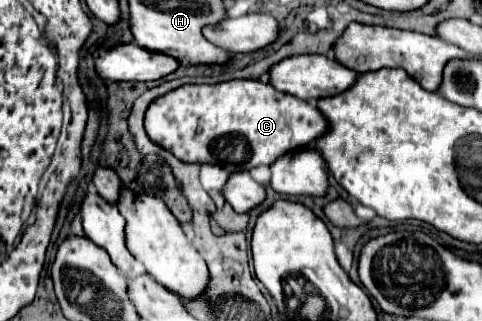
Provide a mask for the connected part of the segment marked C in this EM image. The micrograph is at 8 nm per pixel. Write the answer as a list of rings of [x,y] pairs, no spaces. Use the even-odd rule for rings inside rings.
[[[260,80],[184,84],[156,98],[144,118],[148,138],[178,160],[216,164],[228,172],[242,172],[260,164],[270,166],[280,154],[310,146],[324,134],[326,126],[318,108],[292,94],[280,94]]]

